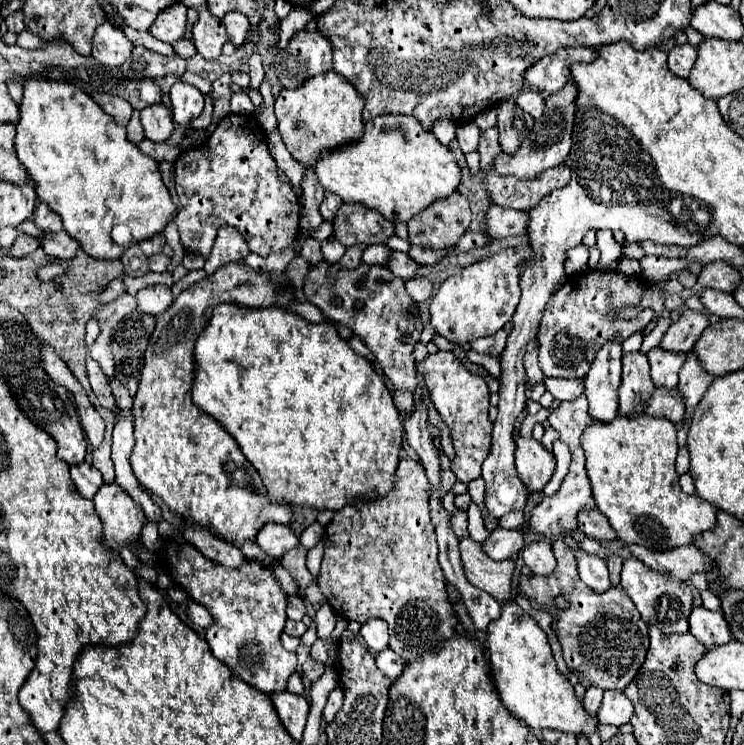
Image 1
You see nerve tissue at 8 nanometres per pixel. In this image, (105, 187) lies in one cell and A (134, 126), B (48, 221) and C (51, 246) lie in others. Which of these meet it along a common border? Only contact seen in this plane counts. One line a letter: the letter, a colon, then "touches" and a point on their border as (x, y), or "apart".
A: touches (128, 137)
B: touches (53, 211)
C: touches (72, 237)

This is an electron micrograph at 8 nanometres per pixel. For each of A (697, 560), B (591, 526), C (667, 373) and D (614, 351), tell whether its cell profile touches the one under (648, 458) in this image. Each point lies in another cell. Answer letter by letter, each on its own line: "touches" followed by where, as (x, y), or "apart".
A: touches (656, 549)
B: touches (608, 521)
C: apart
D: touches (604, 421)

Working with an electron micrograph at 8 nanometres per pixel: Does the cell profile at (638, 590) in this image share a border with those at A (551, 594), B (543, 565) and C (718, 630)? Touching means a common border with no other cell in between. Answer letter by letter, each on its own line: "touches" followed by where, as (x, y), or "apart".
A: touches (634, 605)
B: apart
C: touches (688, 618)

